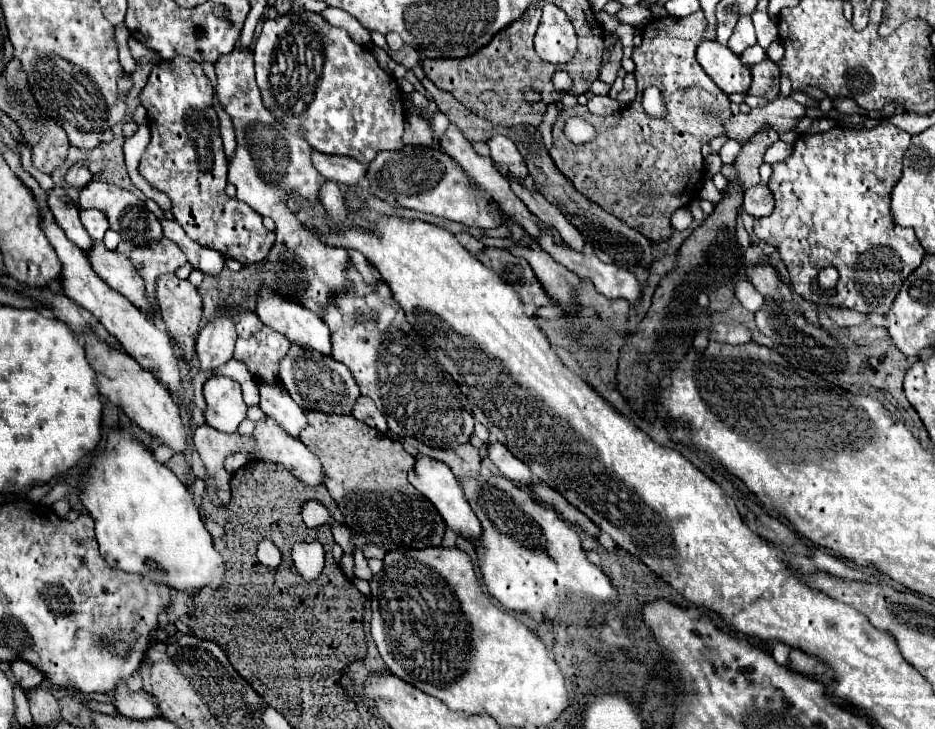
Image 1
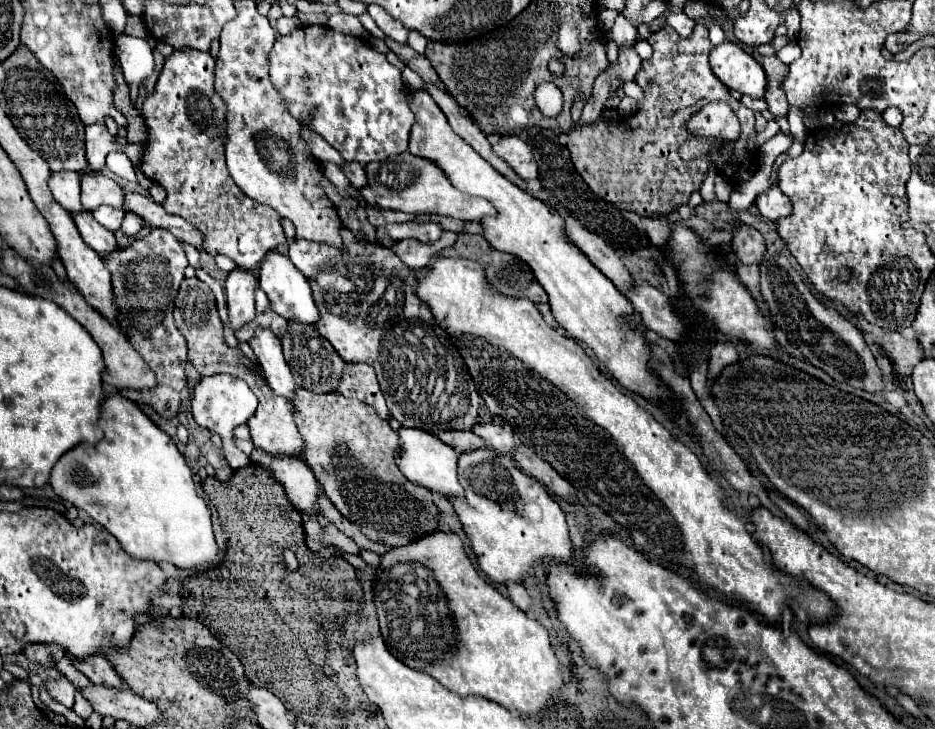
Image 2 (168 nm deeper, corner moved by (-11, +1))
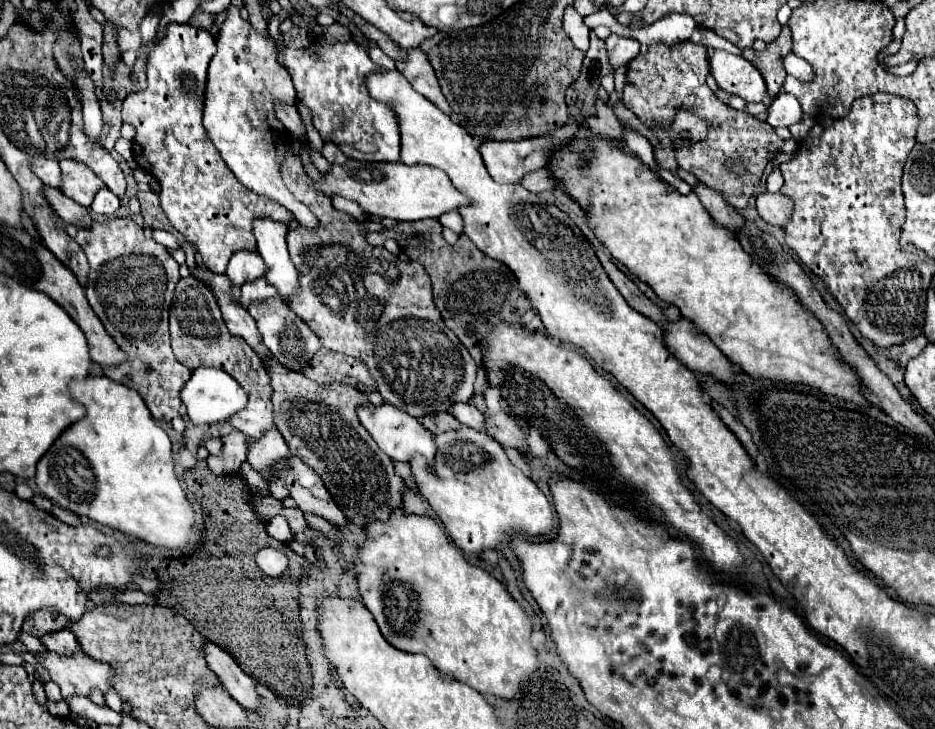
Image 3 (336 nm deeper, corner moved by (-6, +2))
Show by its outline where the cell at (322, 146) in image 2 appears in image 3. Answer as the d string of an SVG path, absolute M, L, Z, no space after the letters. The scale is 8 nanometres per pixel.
M277 103L277 119L281 119L281 123L285 125L285 129L295 137L299 139L301 135L305 135L305 127L303 127L303 121L297 113L297 107L285 107L281 103Z

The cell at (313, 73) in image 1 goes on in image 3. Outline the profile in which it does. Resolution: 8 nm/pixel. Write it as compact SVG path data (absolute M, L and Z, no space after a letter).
M355 41L337 43L337 45L311 43L309 47L303 47L303 49L287 47L285 53L279 57L279 63L289 69L293 85L297 89L297 95L313 111L313 125L321 133L323 141L333 141L351 159L385 161L385 163L399 161L397 117L387 103L373 101L367 93L367 87L365 87L365 75L375 73L375 71L383 71L383 69L369 59L369 55L363 47L359 47Z

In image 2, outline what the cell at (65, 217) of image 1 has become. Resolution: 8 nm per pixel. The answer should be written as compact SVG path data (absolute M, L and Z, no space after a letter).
M56 172L50 176L50 190L54 198L70 214L84 212L80 202L80 180L80 172Z

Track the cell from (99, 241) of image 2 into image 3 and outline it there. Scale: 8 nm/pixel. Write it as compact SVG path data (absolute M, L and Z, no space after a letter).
M43 185L45 191L45 199L49 201L49 205L53 207L53 211L67 223L75 225L75 227L89 227L91 225L91 215L89 209L81 207L79 203L75 203L73 199L65 197L59 189Z

